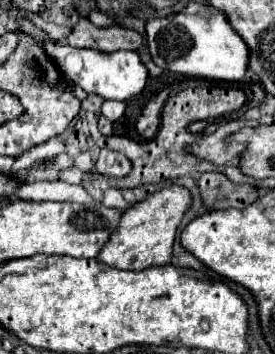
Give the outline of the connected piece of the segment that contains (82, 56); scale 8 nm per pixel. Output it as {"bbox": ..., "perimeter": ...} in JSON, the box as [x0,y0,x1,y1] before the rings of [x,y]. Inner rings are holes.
{"bbox":[20,19,148,101],"perimeter":[[[20,19],[22,33],[32,35],[32,39],[44,43],[44,51],[48,51],[48,57],[58,65],[60,73],[70,79],[74,85],[82,87],[86,93],[98,93],[104,99],[114,99],[114,101],[128,101],[136,97],[138,93],[144,91],[146,81],[148,81],[148,69],[142,65],[138,53],[134,51],[116,51],[116,53],[100,53],[96,49],[74,49],[70,45],[58,45],[54,43],[44,31],[38,27],[32,27],[28,19]]]}

